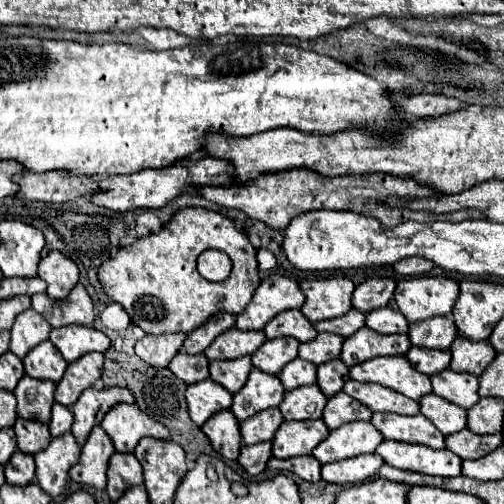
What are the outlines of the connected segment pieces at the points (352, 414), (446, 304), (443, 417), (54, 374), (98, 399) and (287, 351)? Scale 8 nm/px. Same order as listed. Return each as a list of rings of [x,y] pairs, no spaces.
[[[340,391],[328,399],[322,419],[328,425],[328,429],[338,429],[340,425],[350,423],[350,421],[358,421],[358,419],[370,421],[372,411],[366,409],[366,405],[362,405],[360,401],[352,399],[348,393]]]
[[[410,277],[398,281],[394,301],[410,323],[448,315],[458,297],[458,281],[448,277]]]
[[[428,393],[420,399],[420,413],[428,417],[444,435],[462,431],[468,423],[468,411],[446,401],[444,397],[438,397],[436,393]]]
[[[50,341],[36,345],[22,361],[26,375],[34,379],[52,379],[54,383],[62,379],[68,365],[64,357],[60,357],[60,351]]]
[[[88,387],[80,399],[72,405],[72,413],[74,413],[74,425],[72,425],[72,433],[76,437],[76,441],[80,445],[84,445],[84,441],[88,439],[90,431],[94,425],[100,425],[100,421],[104,419],[106,411],[120,403],[132,403],[134,395],[130,389],[126,387],[104,387],[104,389],[94,389]]]
[[[294,337],[268,339],[256,353],[252,353],[252,365],[266,373],[278,375],[284,365],[298,357],[298,347],[300,341],[296,341]]]

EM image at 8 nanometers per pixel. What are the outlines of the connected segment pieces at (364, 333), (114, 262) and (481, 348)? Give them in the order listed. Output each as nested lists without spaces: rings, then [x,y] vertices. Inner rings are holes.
[[[362,327],[344,341],[340,359],[346,365],[358,365],[380,355],[406,355],[412,347],[408,335],[380,335],[368,327]]]
[[[202,207],[182,209],[158,233],[152,233],[148,237],[138,239],[132,249],[118,249],[116,257],[110,257],[106,263],[100,265],[98,281],[104,289],[104,293],[112,301],[120,303],[126,309],[132,323],[142,327],[146,333],[152,333],[152,335],[176,333],[176,331],[190,333],[218,311],[228,311],[228,313],[238,315],[250,303],[256,287],[260,285],[256,249],[252,247],[248,237],[242,231],[238,231],[234,227],[234,223],[228,217],[224,217],[222,213],[202,209]],[[206,249],[218,249],[218,251],[228,253],[228,257],[232,259],[232,271],[230,271],[228,279],[224,279],[220,283],[212,283],[212,281],[206,281],[196,271],[196,259]]]
[[[456,337],[456,341],[450,347],[452,371],[482,375],[482,371],[494,361],[496,351],[488,341],[468,341],[466,337]]]

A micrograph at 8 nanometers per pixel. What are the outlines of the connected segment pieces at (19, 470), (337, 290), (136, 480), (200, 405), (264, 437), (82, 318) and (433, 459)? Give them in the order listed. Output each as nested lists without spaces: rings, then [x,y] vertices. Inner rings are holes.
[[[16,451],[6,463],[6,481],[12,485],[28,485],[34,481],[34,457]]]
[[[332,277],[322,281],[302,281],[300,289],[306,295],[302,313],[312,321],[334,319],[352,309],[354,283],[348,277]]]
[[[114,453],[108,461],[108,485],[106,491],[112,501],[116,501],[128,487],[140,485],[142,465],[134,457],[134,453]]]
[[[210,379],[188,385],[186,399],[190,417],[196,425],[204,425],[204,421],[208,421],[216,411],[228,409],[232,405],[232,393]]]
[[[278,407],[256,413],[256,417],[250,417],[248,421],[240,423],[242,443],[252,445],[252,443],[262,443],[262,441],[272,441],[274,433],[278,431],[282,421],[284,421],[284,417]]]
[[[78,283],[66,299],[54,301],[46,293],[32,295],[32,309],[36,309],[52,327],[64,325],[92,325],[94,323],[94,305],[86,289]]]
[[[382,441],[376,453],[380,453],[388,465],[406,469],[406,471],[440,475],[440,477],[456,477],[462,473],[462,459],[448,449],[436,451],[424,445]]]

